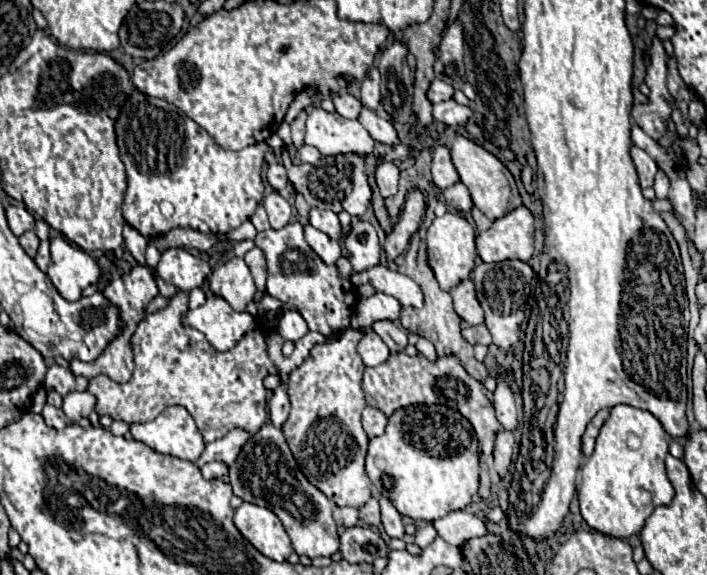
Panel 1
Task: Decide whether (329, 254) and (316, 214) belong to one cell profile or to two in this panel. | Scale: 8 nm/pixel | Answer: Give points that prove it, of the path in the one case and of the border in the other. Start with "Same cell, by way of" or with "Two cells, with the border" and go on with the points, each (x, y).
Two cells, with the border (308, 223), (311, 223), (311, 226), (314, 226), (317, 230), (325, 232), (333, 240), (341, 241)

